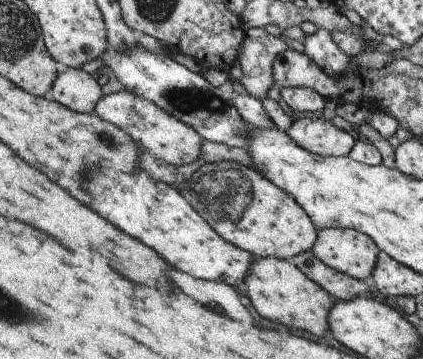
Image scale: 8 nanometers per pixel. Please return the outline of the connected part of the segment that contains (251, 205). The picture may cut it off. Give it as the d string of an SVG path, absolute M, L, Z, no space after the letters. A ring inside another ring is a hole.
M234 161L204 163L189 178L188 186L190 186L190 190L185 193L185 199L189 201L192 208L197 209L209 221L210 226L227 241L242 250L253 253L258 259L278 257L289 260L293 256L310 251L314 243L317 242L319 230L309 213L285 189L278 188L273 181L262 176L256 169L251 169L240 163L236 164Z

